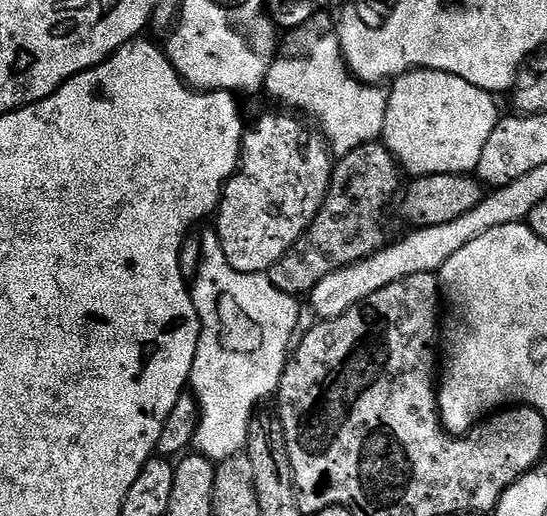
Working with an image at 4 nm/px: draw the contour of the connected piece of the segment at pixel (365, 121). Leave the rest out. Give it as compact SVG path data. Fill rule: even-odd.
M319 16L281 39L280 53L268 68L264 94L275 98L282 105L279 107L287 111L314 118L313 125L325 138L331 155L341 156L352 152L352 148L360 148L360 144L381 139L390 99L382 88L378 84L363 84L351 75L331 19Z

